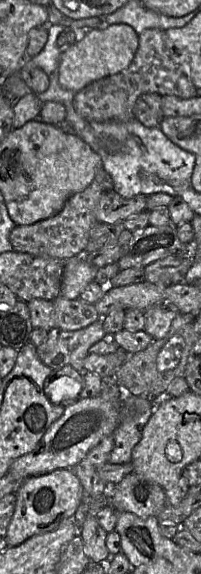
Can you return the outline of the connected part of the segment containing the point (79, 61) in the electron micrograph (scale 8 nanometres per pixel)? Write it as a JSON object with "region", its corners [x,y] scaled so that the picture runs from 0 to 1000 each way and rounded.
{"region":[[[557,42],[433,52],[383,71],[313,84],[284,117],[318,155],[388,160],[448,145],[627,120],[687,85],[692,59],[637,42]]]}

